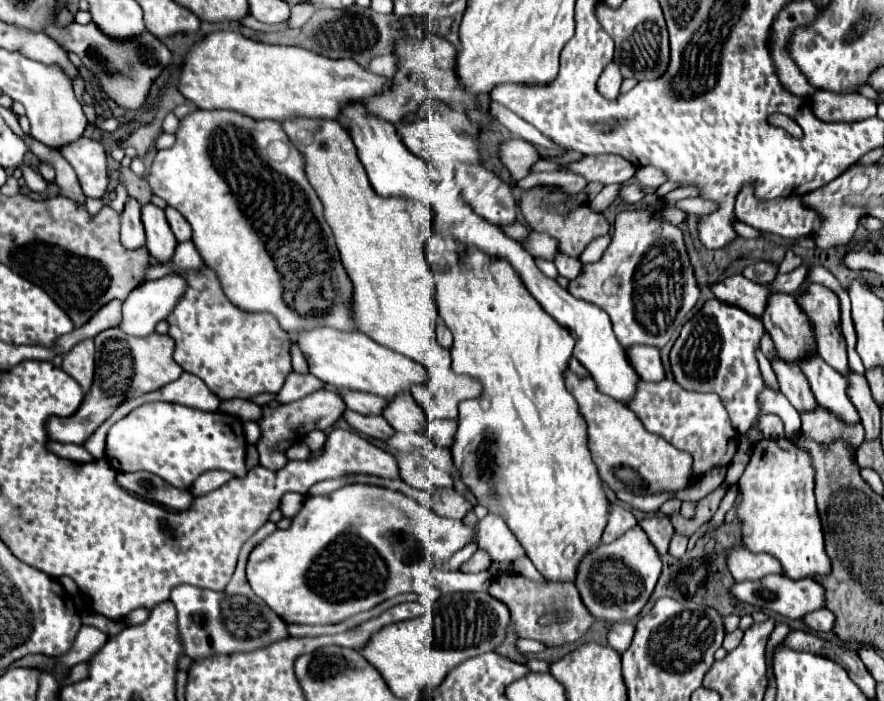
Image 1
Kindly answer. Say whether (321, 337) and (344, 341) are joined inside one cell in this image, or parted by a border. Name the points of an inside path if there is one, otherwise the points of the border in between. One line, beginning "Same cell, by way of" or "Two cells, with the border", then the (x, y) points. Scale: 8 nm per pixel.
Same cell, by way of (333, 340)

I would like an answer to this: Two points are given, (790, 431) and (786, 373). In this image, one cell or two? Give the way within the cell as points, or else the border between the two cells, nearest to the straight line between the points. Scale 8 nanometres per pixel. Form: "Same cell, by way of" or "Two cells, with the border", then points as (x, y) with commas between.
Two cells, with the border (780, 393), (783, 393), (785, 395), (785, 398), (787, 398), (787, 400), (789, 400), (789, 402), (797, 409), (797, 412), (799, 412), (800, 415)

